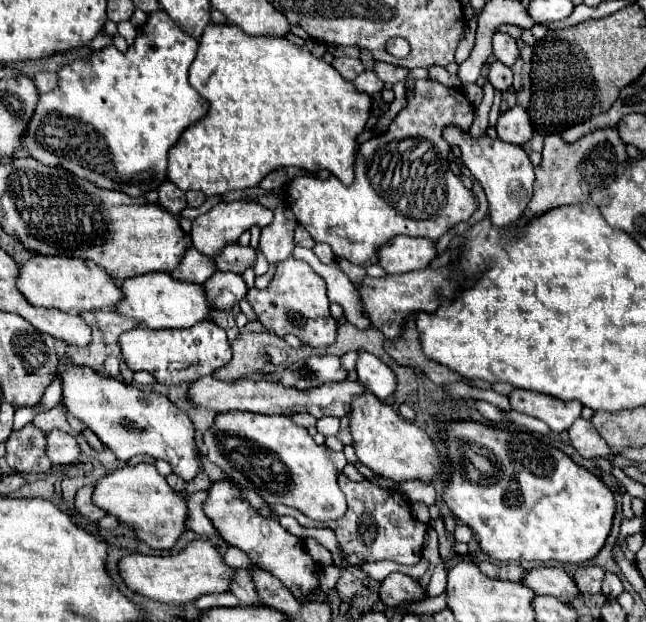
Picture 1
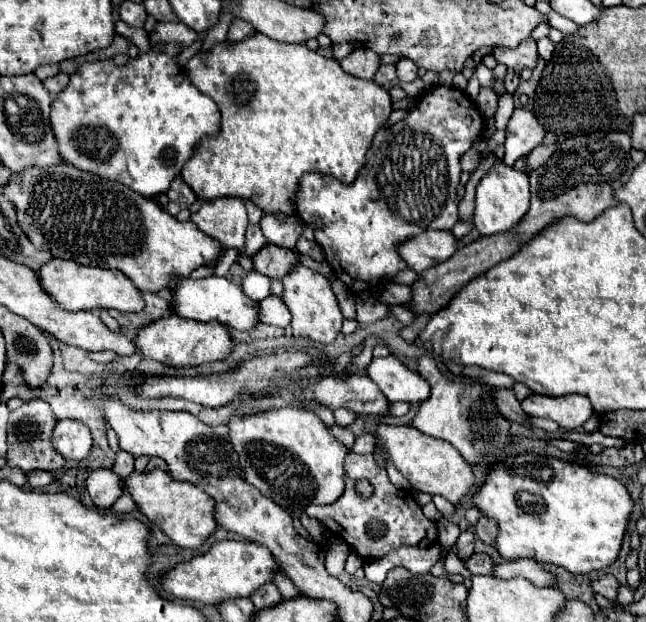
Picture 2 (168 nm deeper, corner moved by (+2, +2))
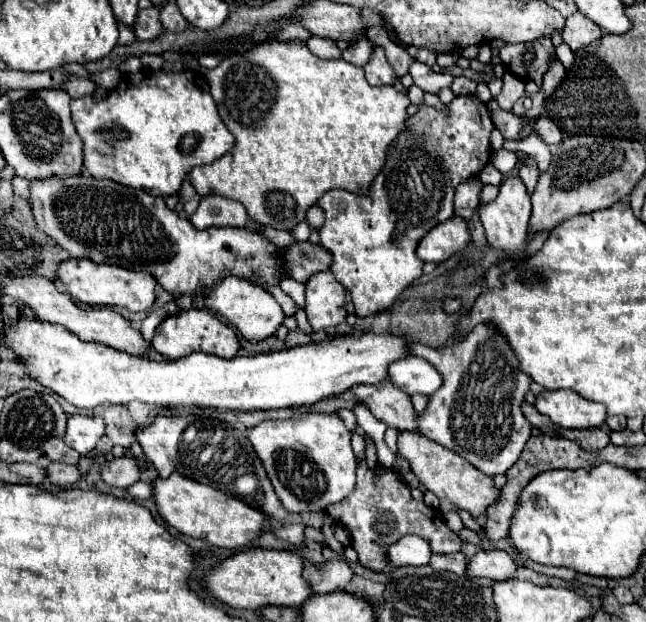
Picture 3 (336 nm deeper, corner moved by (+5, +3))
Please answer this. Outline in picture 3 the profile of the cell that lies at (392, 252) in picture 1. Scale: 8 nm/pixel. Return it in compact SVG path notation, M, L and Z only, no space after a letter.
M452 217L440 225L436 225L418 245L416 255L422 261L442 263L458 251L464 251L470 241L468 221L462 217Z

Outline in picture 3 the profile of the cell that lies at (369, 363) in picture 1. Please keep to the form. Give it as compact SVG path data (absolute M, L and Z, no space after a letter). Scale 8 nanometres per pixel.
M406 357L390 365L390 381L404 393L432 395L444 383L442 375L426 359Z

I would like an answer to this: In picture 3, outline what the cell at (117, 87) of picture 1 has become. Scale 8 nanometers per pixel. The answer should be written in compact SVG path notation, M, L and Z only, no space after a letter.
M188 69L180 73L140 71L124 75L124 95L114 89L102 101L94 101L90 95L72 99L70 107L76 131L84 141L86 171L96 179L110 179L126 187L136 187L154 197L176 195L192 167L212 163L214 159L226 155L236 143L234 135L218 117L220 113L208 91L208 83L204 77L198 79L198 75Z

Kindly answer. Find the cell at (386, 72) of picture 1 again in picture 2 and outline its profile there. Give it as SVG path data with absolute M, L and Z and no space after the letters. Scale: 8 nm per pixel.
M401 58L395 64L395 68L397 68L397 80L401 82L413 82L417 78L417 66L407 58Z

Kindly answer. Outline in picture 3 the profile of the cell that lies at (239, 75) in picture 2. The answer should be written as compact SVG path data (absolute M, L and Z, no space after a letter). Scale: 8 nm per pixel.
M280 41L262 43L262 45L254 47L252 51L248 51L246 55L226 57L216 69L202 69L202 73L208 79L210 93L216 99L216 105L218 105L218 111L220 111L220 117L222 117L224 125L236 137L236 147L230 153L226 153L224 157L212 161L208 165L200 165L200 167L192 169L188 179L202 197L204 195L222 195L222 197L240 201L246 207L250 219L254 219L256 223L260 223L264 227L288 229L288 231L294 229L298 223L302 223L306 219L306 211L318 203L320 195L324 195L330 189L346 189L350 193L358 193L358 195L364 193L366 195L368 187L372 185L372 179L384 167L384 159L386 159L386 153L388 153L392 141L398 137L400 131L408 129L406 127L406 121L408 121L406 109L410 105L410 99L408 99L406 93L400 93L400 91L396 91L394 87L388 87L388 85L372 87L372 85L368 85L362 67L356 67L356 65L344 61L344 59L320 59L314 53L310 53L306 43L296 43L296 41L292 41L292 43L280 43Z

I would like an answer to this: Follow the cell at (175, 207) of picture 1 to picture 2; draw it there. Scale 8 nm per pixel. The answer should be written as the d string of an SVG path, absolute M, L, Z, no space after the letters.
M177 176L173 182L171 182L171 188L167 190L167 198L169 198L169 204L167 204L167 212L171 216L177 216L183 208L189 208L197 196L195 192Z

